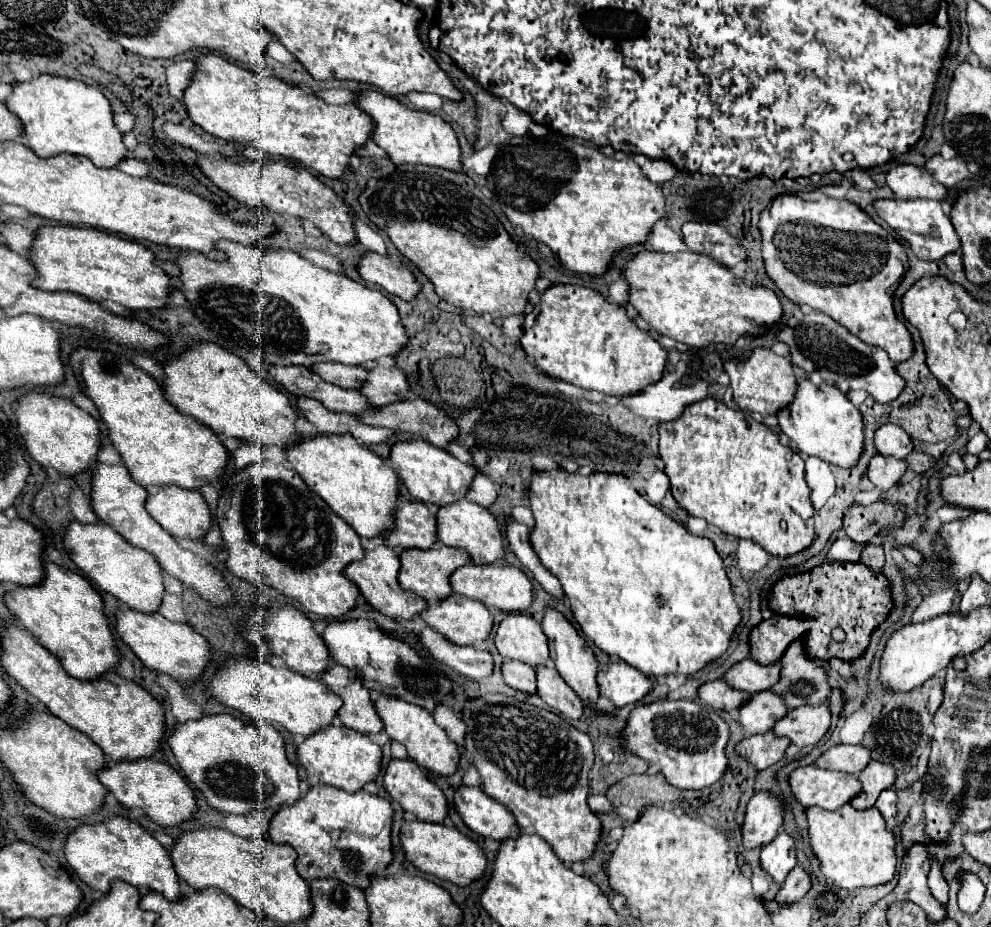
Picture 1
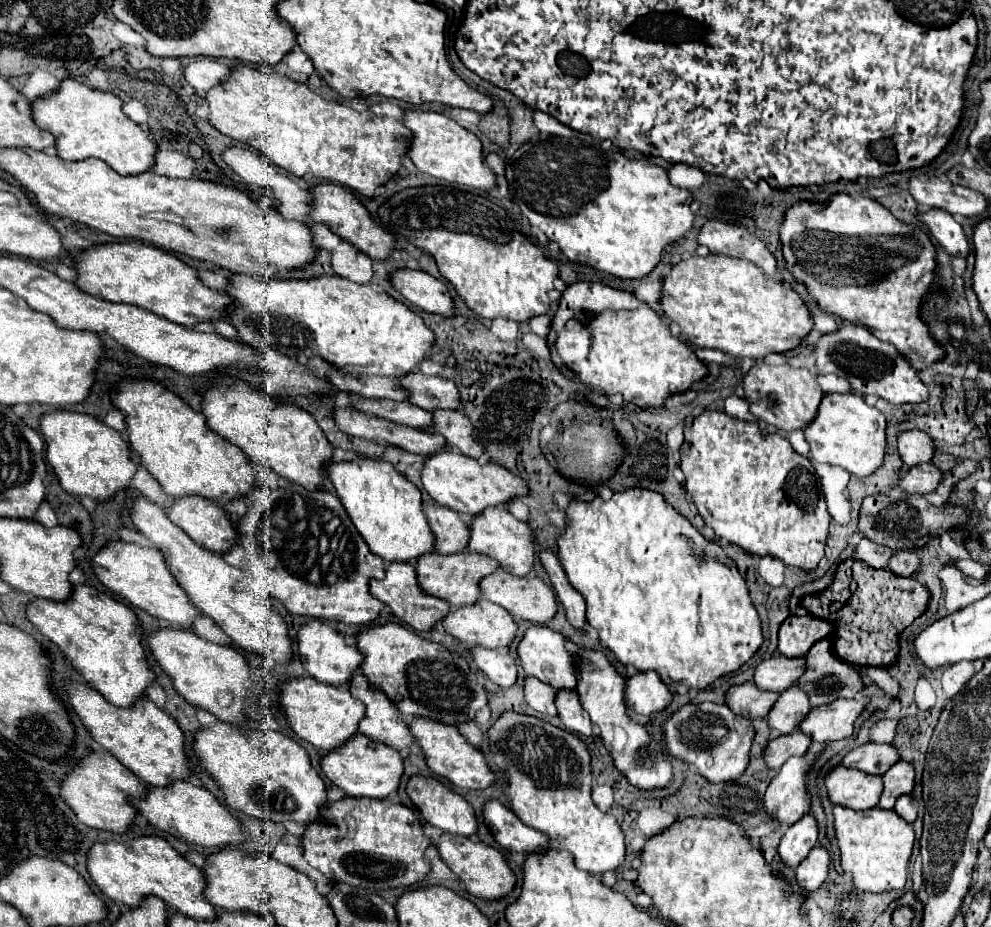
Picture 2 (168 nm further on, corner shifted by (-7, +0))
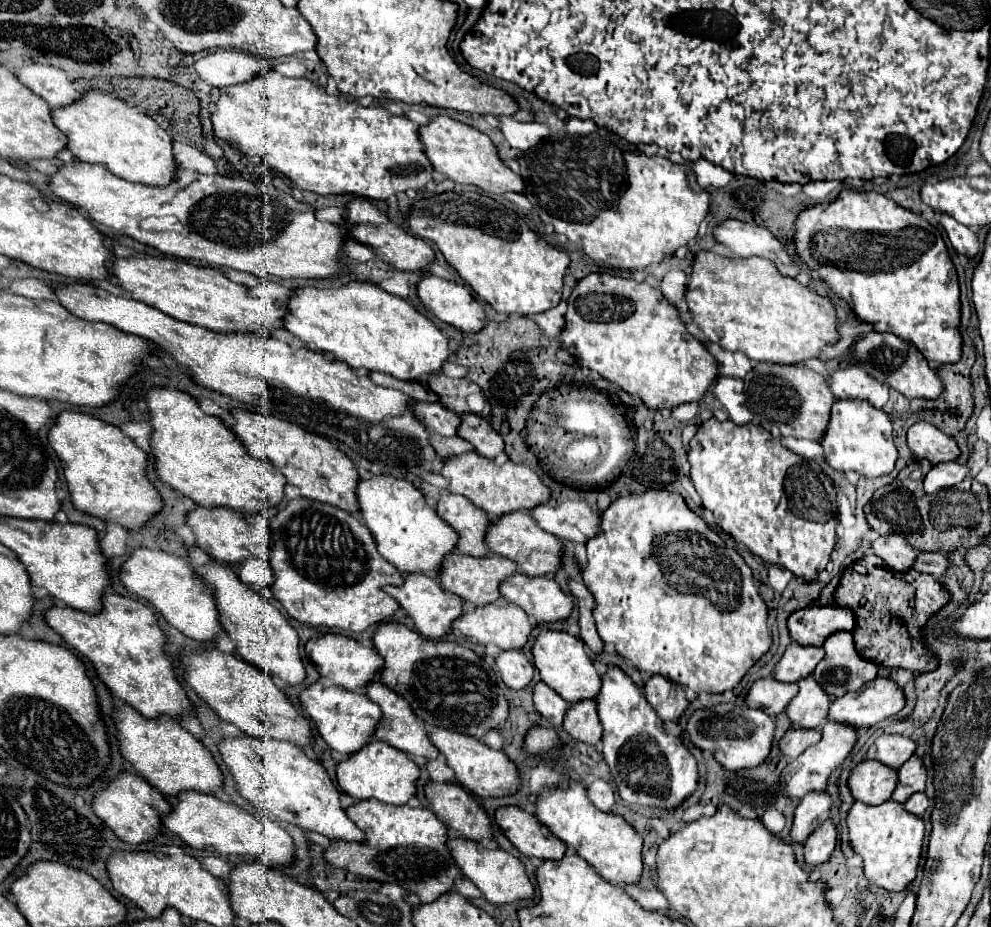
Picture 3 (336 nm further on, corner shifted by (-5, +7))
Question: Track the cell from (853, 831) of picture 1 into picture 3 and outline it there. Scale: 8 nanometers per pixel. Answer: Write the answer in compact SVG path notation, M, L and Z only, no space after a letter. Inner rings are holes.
M856 801L848 813L848 829L852 849L864 859L866 879L886 891L906 891L916 879L922 843L924 821L922 817L908 813L902 803L886 801L882 805L864 805Z

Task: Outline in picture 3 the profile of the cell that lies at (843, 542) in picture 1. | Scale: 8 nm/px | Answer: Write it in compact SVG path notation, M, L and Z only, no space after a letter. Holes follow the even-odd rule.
M890 533L884 537L878 537L872 543L872 551L886 561L886 565L898 573L904 573L912 569L912 561L916 561L916 549L900 537L900 533Z

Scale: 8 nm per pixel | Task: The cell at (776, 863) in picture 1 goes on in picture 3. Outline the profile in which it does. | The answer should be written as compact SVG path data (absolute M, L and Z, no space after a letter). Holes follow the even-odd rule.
M826 791L820 793L808 793L800 799L796 811L794 811L794 825L792 825L792 839L798 843L804 843L808 835L830 817L832 797Z

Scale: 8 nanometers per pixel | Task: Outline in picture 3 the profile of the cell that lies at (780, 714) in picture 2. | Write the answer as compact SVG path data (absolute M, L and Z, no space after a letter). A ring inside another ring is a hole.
M806 677L798 681L798 695L790 701L786 713L792 719L794 727L804 729L816 729L828 719L830 709L830 697L820 689L820 685L814 681L814 677Z

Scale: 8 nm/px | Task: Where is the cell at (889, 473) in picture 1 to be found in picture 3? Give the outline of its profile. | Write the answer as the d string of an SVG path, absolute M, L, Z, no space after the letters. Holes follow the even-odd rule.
M956 461L950 463L940 463L930 469L930 473L924 479L924 491L926 493L936 493L944 487L954 487L958 485L966 475L970 473L970 467L960 465Z

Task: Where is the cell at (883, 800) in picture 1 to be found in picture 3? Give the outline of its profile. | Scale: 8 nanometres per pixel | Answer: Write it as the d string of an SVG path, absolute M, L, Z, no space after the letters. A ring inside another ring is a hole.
M916 793L916 795L912 795L912 797L904 803L904 809L910 811L910 813L914 813L914 815L924 815L926 809L928 809L928 797L926 797L926 793Z

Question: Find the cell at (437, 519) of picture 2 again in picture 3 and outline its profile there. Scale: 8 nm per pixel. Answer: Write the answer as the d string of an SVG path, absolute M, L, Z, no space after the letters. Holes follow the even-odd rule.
M446 493L438 501L438 515L460 533L458 553L472 557L488 557L486 531L492 525L490 515L478 509L472 501L462 495Z

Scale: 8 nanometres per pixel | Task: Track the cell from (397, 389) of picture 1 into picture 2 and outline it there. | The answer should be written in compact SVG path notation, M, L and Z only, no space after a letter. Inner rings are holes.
M410 372L410 376L400 376L398 382L402 388L406 388L408 402L418 404L424 410L460 408L460 394L452 380Z

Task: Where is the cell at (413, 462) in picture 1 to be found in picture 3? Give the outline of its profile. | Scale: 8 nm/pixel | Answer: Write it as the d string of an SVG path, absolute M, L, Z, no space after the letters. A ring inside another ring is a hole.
M464 453L458 457L444 459L444 467L440 473L450 481L448 485L450 493L468 497L492 519L498 519L514 511L532 511L536 505L548 503L552 497L552 491L540 481L540 477L530 467L512 461L496 465L492 459L486 459L478 453Z

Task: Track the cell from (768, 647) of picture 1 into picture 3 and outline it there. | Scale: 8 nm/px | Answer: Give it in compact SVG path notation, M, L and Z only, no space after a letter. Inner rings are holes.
M806 607L790 615L788 631L800 645L822 647L824 641L836 631L852 631L856 617L844 607Z

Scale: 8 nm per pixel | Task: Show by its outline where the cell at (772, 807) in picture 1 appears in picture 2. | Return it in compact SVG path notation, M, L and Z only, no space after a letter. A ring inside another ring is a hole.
M818 752L786 760L776 778L770 782L764 794L764 808L770 820L792 826L810 810L810 798L806 794L804 774L810 768L816 754Z

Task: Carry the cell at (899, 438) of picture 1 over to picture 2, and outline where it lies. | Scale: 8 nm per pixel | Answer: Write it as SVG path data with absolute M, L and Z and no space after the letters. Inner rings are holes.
M920 430L898 432L898 452L904 464L918 466L922 462L930 462L934 454L934 442L926 432Z

